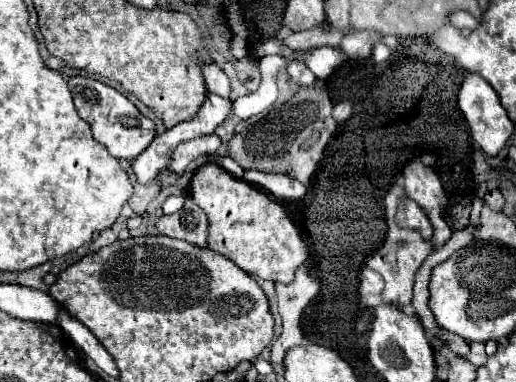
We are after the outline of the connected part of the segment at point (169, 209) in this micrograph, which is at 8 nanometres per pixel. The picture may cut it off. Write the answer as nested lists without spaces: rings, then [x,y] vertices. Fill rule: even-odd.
[[[170,195],[170,197],[164,201],[162,209],[164,209],[166,215],[178,213],[178,209],[182,209],[182,203],[184,203],[184,197],[182,197],[182,195]]]

